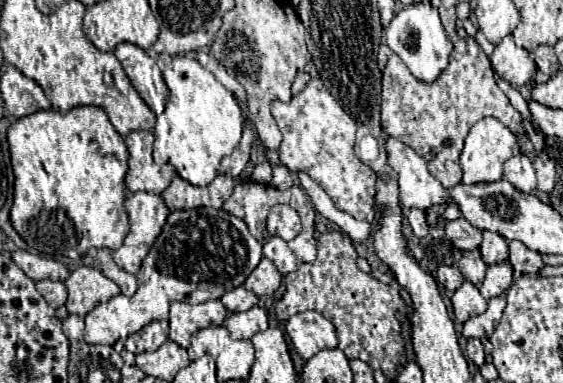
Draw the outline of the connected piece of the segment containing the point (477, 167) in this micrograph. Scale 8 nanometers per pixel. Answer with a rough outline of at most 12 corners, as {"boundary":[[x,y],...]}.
{"boundary":[[483,118],[461,152],[463,184],[497,182],[517,136]]}

